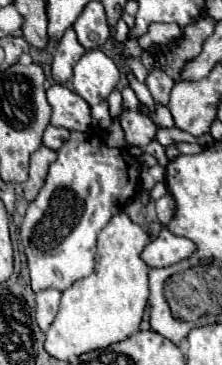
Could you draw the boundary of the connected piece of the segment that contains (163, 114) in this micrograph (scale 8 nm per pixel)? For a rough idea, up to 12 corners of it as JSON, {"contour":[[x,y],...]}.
{"contour":[[155,103],[153,119],[161,127],[171,127],[169,107]]}

